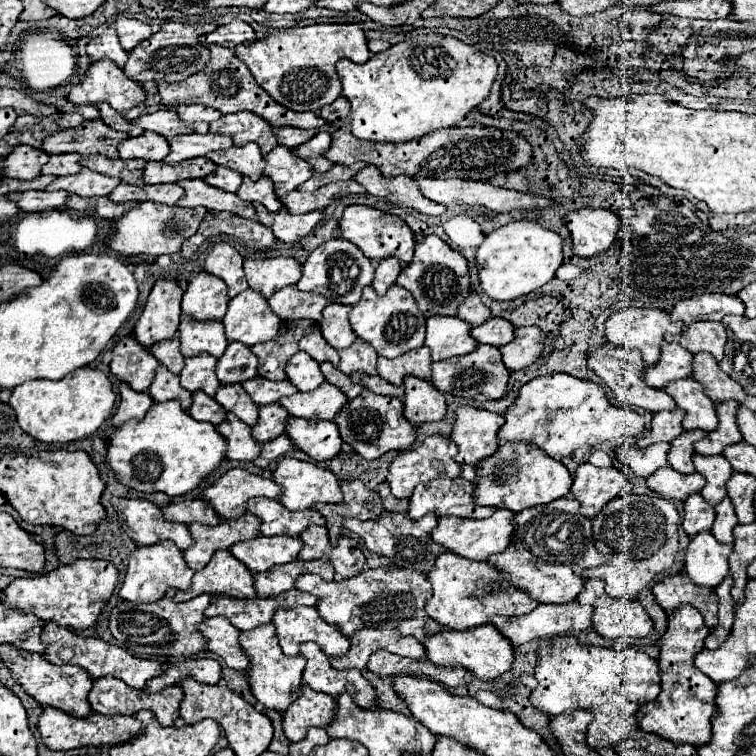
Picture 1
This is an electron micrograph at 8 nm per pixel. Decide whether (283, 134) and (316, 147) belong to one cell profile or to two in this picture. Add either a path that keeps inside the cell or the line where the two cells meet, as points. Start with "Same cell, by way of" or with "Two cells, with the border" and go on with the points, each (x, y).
Two cells, with the border (293, 150), (294, 147), (307, 143), (308, 139), (319, 133), (319, 130)

